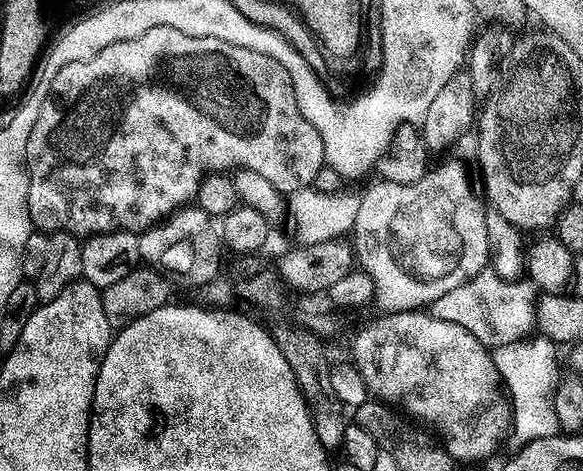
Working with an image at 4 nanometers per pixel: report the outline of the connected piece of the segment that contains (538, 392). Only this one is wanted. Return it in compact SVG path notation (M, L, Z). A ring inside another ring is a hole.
M533 338L513 344L501 344L493 350L495 367L511 404L509 442L515 448L533 440L556 437L560 433L557 412L553 412L553 396L561 381L561 373L559 374L559 366L555 360L557 346L549 338Z

